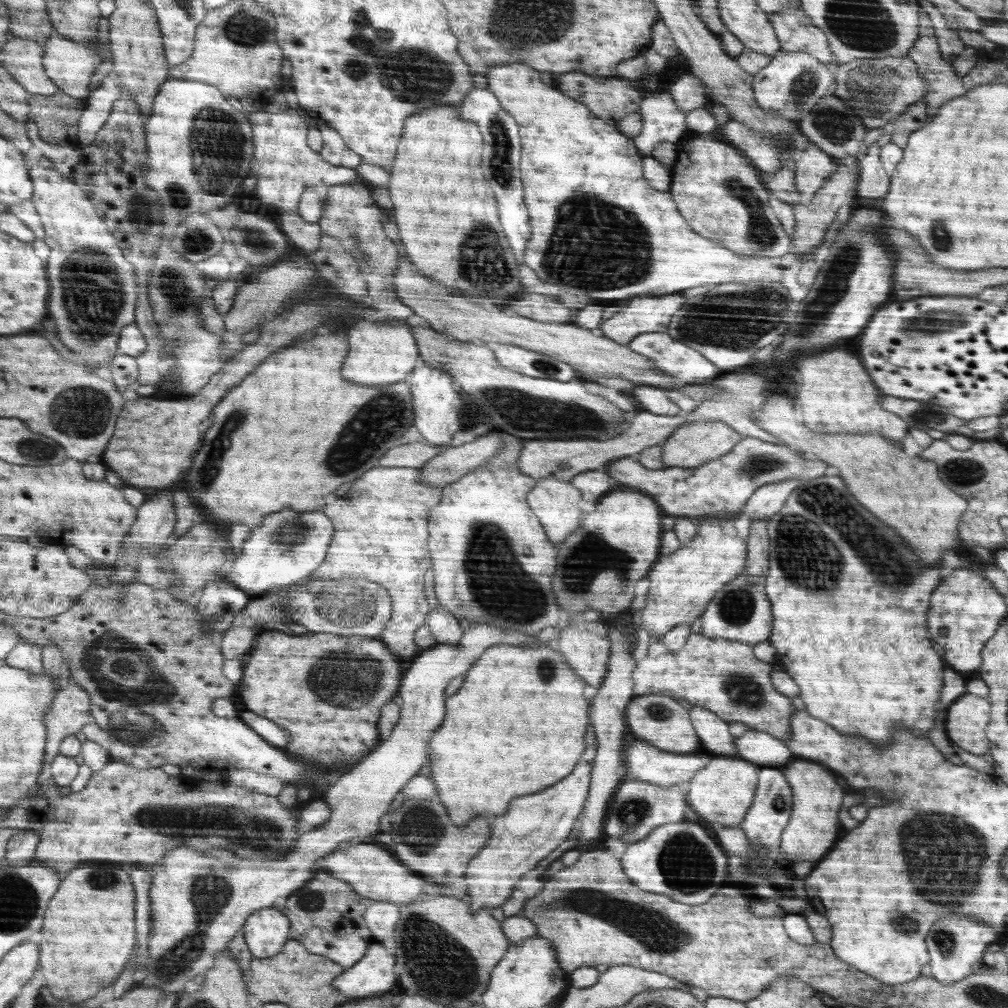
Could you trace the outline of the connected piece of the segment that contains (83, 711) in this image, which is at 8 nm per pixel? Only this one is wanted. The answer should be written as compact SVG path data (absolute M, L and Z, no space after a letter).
M73 681L70 687L60 690L54 698L52 710L48 710L46 725L49 732L48 756L42 774L49 777L52 775L52 763L62 754L62 742L66 737L95 725L90 691Z

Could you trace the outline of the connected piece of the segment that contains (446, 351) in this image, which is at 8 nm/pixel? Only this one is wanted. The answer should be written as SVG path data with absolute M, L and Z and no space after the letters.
M409 326L410 333L413 334L414 338L416 338L416 343L418 344L418 349L421 350L421 358L426 366L430 366L430 368L442 368L444 372L448 372L450 374L451 380L458 384L459 388L462 388L462 400L466 400L466 408L462 408L462 424L466 424L466 428L462 428L462 432L466 432L466 430L472 430L472 428L476 428L476 426L480 426L480 424L488 424L490 426L490 430L486 433L490 433L491 430L504 431L505 433L510 433L510 435L518 437L525 440L564 440L564 439L608 439L612 437L618 437L618 435L624 433L627 428L627 425L624 424L624 413L618 406L614 406L610 400L606 400L606 398L602 398L600 396L593 396L588 389L585 388L584 380L580 382L580 380L572 380L569 382L561 382L558 380L544 380L544 378L534 378L532 376L522 376L522 373L514 372L514 369L506 368L505 365L500 364L498 357L495 356L495 353L492 349L490 349L486 344L480 344L480 346L476 346L474 343L468 343L465 341L456 340L447 336L446 334L438 333L436 330L432 328L422 328L422 326Z

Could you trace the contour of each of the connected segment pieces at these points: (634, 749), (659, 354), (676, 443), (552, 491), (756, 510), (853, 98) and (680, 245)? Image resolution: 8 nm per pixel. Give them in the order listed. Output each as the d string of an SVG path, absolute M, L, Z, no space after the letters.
M628 736L622 748L622 760L626 765L626 776L628 778L638 779L640 781L654 783L668 788L670 790L674 785L679 785L683 782L688 782L694 779L702 768L706 767L711 755L709 753L689 753L678 754L676 752L664 752L660 748L654 748L652 744L640 740L640 738L633 738Z
M666 331L639 335L637 338L632 339L626 346L631 352L636 352L639 356L644 356L656 364L659 370L666 372L670 376L669 378L678 384L702 384L702 382L716 380L718 374L720 374L720 370L718 370L718 367L712 361L702 356L701 353L698 354L696 349L689 348L688 345L674 340L673 337L666 334Z
M704 420L704 422L686 422L676 432L668 436L661 446L661 458L664 469L666 468L698 468L710 461L720 459L728 455L738 443L742 436L730 427L726 422L720 420Z
M539 478L536 486L528 492L527 500L532 512L537 514L545 529L546 536L554 545L564 543L564 538L572 534L584 523L580 508L580 490L570 481L558 478Z
M784 480L776 484L766 484L754 492L740 514L746 514L750 520L766 520L776 514L783 506L790 493L800 485L800 480Z
M887 56L875 59L854 59L838 69L838 84L834 95L847 104L867 131L888 125L912 104L925 98L928 84L914 60L907 56Z
M522 62L496 64L486 72L485 77L502 110L508 112L520 128L520 174L524 186L524 202L532 228L532 236L526 244L522 262L532 268L542 282L558 284L558 288L566 288L566 292L589 296L597 303L611 303L646 294L670 295L700 284L782 282L783 269L770 258L742 258L726 250L722 244L710 242L708 238L694 234L684 222L682 214L676 210L672 196L668 192L658 192L644 184L644 160L640 158L645 156L635 142L620 134L617 126L610 126L605 121L598 120L585 104L570 96L564 98L565 94L558 92L556 86L546 88L537 70Z

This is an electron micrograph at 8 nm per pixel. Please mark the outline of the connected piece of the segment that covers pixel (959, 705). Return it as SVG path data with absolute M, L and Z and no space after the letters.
M966 692L958 697L954 702L946 708L945 734L950 742L955 742L960 748L966 750L970 754L982 756L988 753L990 744L986 740L985 728L990 718L990 701L982 696L976 696Z

